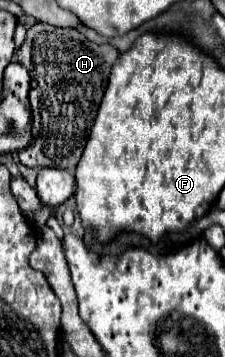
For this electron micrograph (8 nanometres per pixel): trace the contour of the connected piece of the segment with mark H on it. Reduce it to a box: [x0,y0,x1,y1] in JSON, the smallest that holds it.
[17,22,119,170]

